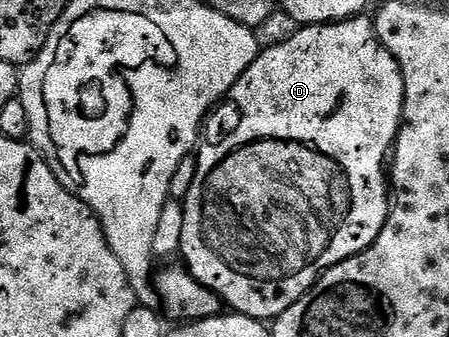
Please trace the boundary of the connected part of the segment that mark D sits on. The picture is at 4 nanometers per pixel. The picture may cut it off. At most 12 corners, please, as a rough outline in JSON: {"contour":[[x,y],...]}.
{"contour":[[372,17],[264,47],[206,117],[179,254],[276,320],[391,205]]}

